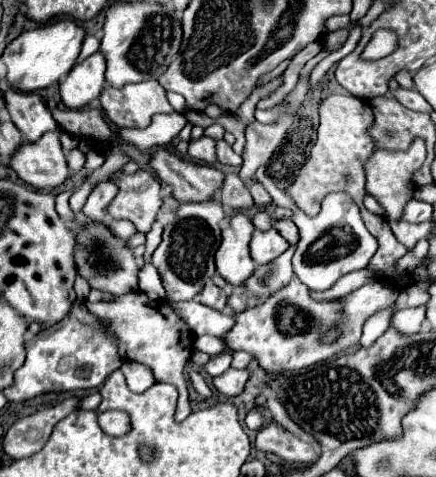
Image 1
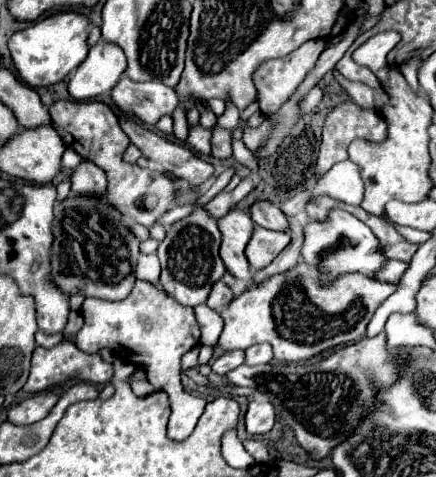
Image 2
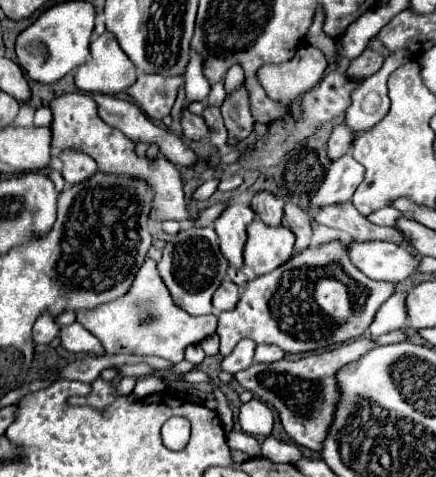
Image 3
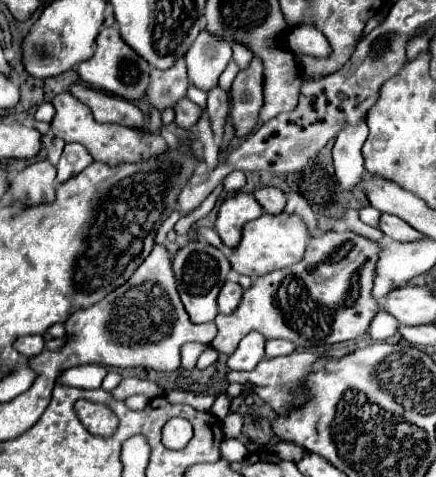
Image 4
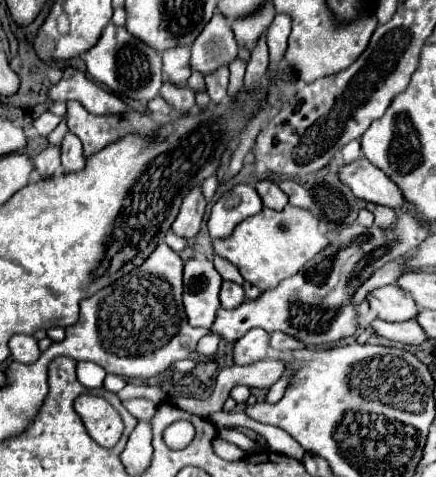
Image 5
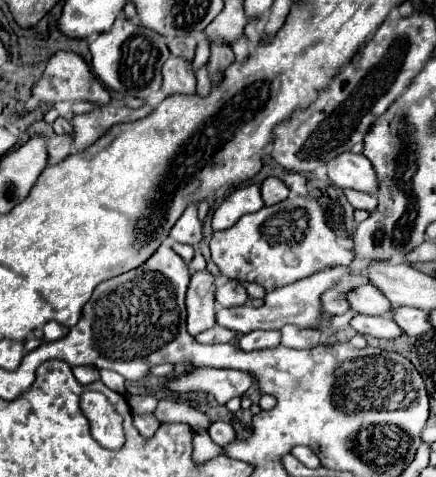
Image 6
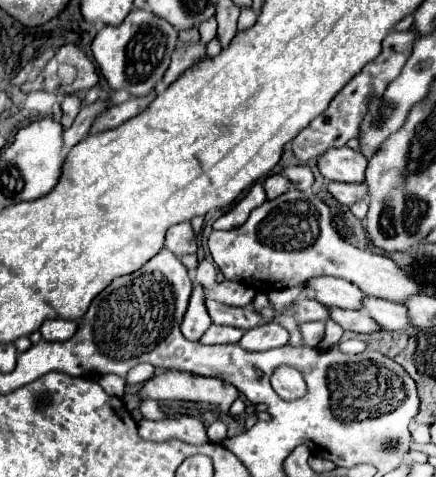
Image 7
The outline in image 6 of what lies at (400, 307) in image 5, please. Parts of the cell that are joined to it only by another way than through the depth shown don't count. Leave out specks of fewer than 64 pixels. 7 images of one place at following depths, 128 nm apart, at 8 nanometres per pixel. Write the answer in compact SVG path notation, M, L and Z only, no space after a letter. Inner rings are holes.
M362 284L354 290L350 290L344 296L344 300L350 304L350 310L368 314L368 316L382 316L382 314L390 314L390 310L392 310L388 300L372 284Z

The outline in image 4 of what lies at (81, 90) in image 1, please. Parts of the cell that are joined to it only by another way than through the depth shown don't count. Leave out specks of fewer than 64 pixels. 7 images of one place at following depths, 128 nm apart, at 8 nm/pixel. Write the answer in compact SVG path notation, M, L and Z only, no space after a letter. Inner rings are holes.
M116 26L104 28L98 34L98 38L96 38L96 52L94 52L92 58L84 60L78 66L78 74L92 88L106 90L106 92L116 94L116 96L122 96L126 100L146 102L146 88L150 84L150 64L140 54L136 54L122 40L122 36L120 36L120 32L118 32Z

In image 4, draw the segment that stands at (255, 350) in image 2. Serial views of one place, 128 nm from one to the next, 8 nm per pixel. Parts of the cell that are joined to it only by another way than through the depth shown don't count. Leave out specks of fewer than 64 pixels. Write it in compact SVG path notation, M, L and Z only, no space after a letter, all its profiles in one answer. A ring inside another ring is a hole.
M268 340L266 342L266 358L292 354L294 350L296 350L296 346L290 340Z

